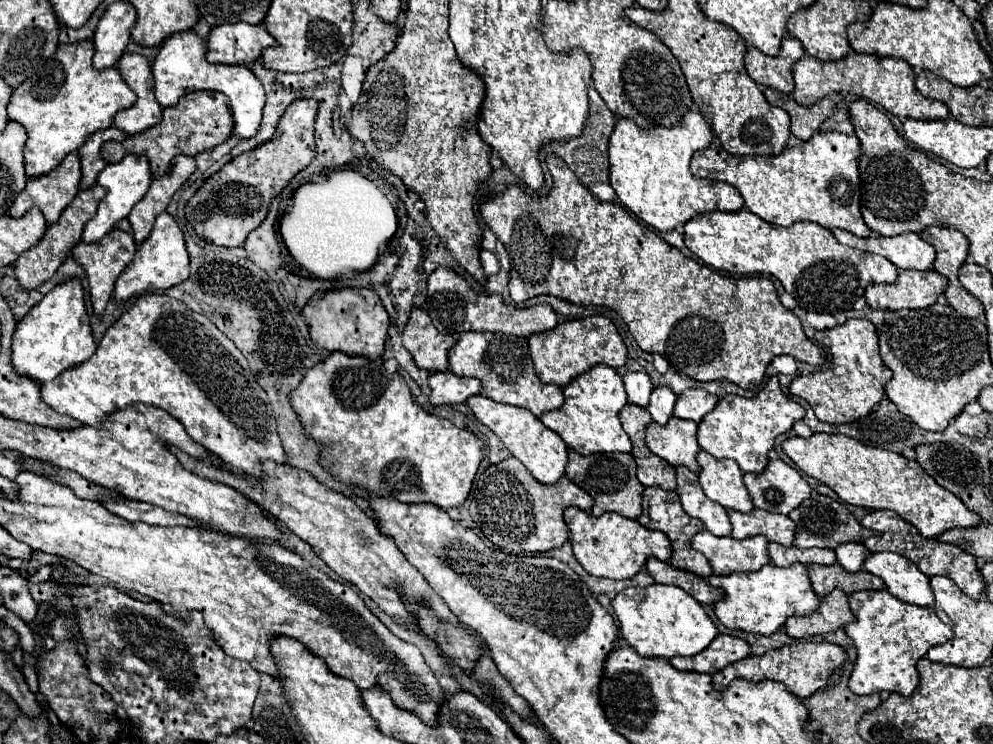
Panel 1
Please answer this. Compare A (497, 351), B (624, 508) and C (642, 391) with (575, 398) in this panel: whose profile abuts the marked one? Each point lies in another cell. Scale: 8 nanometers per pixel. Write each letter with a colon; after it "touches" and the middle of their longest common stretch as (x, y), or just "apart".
A: touches (555, 408)
B: touches (598, 452)
C: touches (624, 388)

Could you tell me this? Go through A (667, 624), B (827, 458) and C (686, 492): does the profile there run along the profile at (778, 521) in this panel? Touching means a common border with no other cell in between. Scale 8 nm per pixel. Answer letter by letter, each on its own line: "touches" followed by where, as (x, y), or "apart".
A: apart
B: apart
C: touches (729, 521)

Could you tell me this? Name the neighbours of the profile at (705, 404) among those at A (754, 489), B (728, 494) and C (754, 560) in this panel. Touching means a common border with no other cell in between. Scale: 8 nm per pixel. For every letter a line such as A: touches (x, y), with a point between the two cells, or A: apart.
A: apart
B: apart
C: apart

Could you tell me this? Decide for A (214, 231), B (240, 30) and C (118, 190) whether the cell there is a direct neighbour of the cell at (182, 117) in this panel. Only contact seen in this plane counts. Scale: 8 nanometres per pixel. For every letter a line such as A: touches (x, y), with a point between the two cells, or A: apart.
A: apart
B: apart
C: touches (136, 154)

